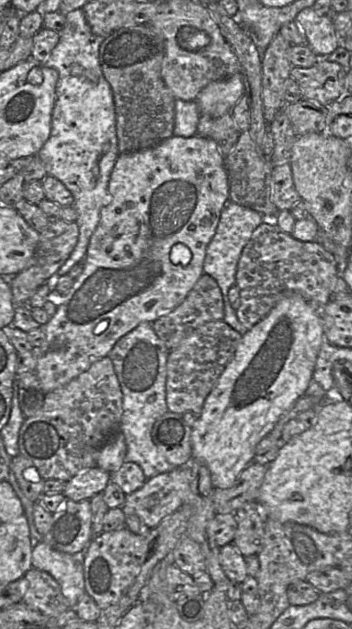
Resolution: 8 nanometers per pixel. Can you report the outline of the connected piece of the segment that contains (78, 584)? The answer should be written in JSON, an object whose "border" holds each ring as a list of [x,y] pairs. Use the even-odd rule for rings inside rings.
{"border":[[[43,540],[32,548],[32,567],[49,573],[60,585],[63,596],[68,601],[69,607],[73,608],[82,594],[85,592],[83,572],[83,554],[68,554],[51,548]]]}

